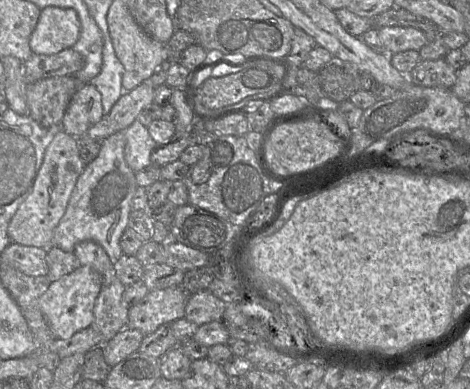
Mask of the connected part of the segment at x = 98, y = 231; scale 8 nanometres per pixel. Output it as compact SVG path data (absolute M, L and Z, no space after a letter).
M124 131L117 132L101 142L98 156L85 166L73 189L66 211L55 228L51 246L66 252L73 252L75 246L83 241L98 243L107 253L113 264L121 257L120 240L129 225L129 216L132 211L132 199L138 187L135 172L128 166L124 157L126 140Z

